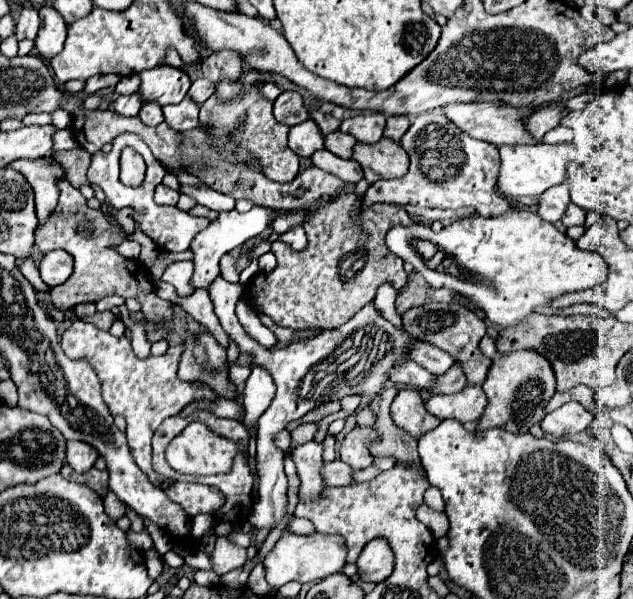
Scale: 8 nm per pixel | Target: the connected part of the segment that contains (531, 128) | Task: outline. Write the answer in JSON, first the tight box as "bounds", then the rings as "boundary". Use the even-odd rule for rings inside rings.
{"bounds":[526,109,566,141],"boundary":[[[542,109],[542,111],[536,111],[532,113],[528,119],[526,119],[526,131],[536,139],[536,141],[542,141],[544,133],[548,133],[550,129],[558,127],[562,117],[566,115],[564,109]]]}

